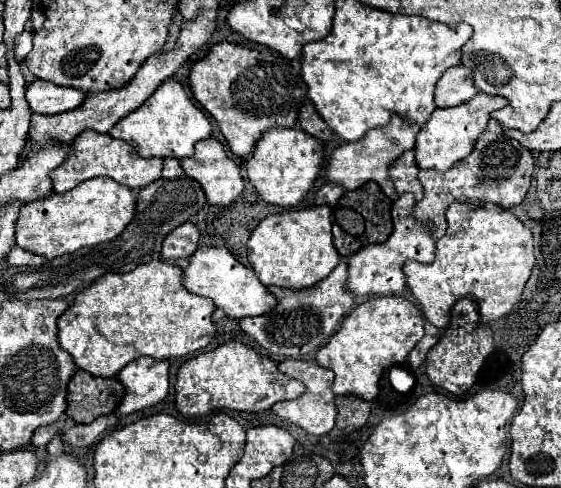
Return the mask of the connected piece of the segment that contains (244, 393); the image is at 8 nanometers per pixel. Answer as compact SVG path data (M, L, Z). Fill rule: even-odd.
M228 341L214 351L200 353L178 369L176 407L182 415L200 417L216 409L234 409L260 413L284 399L296 399L304 393L304 383L278 371L278 363L268 355L256 353L242 341Z

